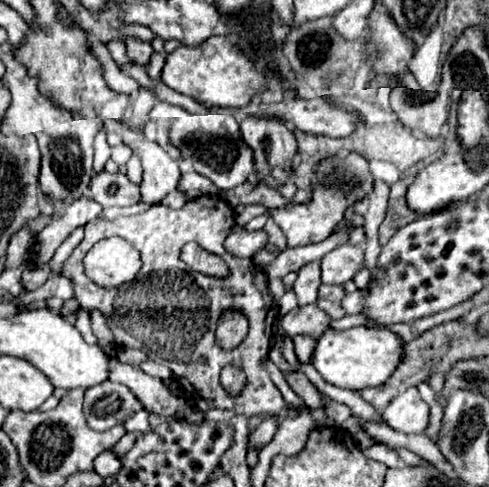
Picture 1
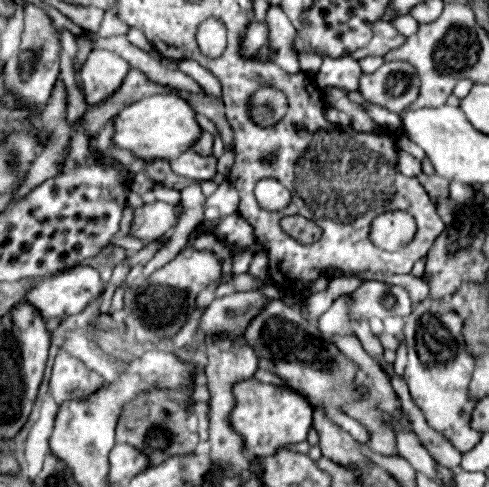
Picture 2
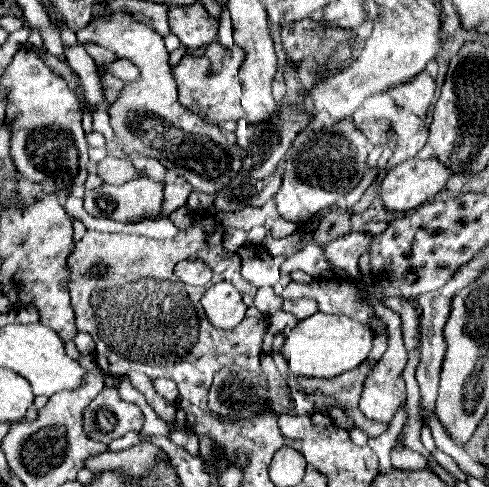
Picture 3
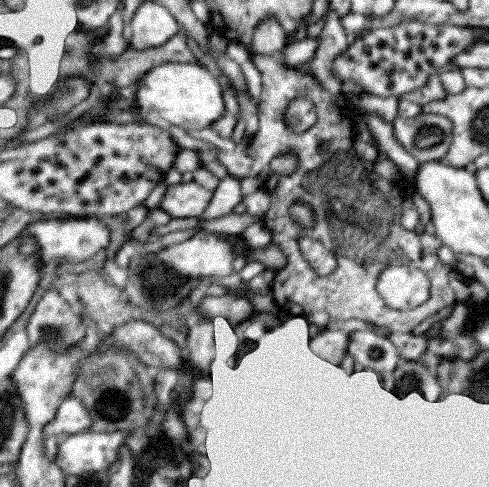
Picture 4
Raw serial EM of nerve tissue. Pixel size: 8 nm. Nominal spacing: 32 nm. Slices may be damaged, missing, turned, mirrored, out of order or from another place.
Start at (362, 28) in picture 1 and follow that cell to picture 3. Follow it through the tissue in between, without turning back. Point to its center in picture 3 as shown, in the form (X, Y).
(348, 12)

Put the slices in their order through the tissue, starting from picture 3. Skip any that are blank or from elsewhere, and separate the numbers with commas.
3, 2, 4, 1

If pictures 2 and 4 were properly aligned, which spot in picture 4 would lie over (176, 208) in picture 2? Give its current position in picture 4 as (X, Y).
(206, 195)

